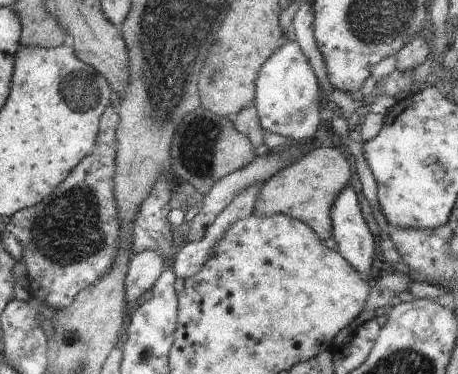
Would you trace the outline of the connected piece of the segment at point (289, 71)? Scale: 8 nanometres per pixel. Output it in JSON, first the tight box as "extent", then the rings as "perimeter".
{"extent":[254,41,322,144],"perimeter":[[[288,41],[278,48],[261,67],[255,81],[254,107],[266,133],[290,137],[294,144],[313,137],[322,121],[319,112],[322,89],[318,82],[297,41]]]}

